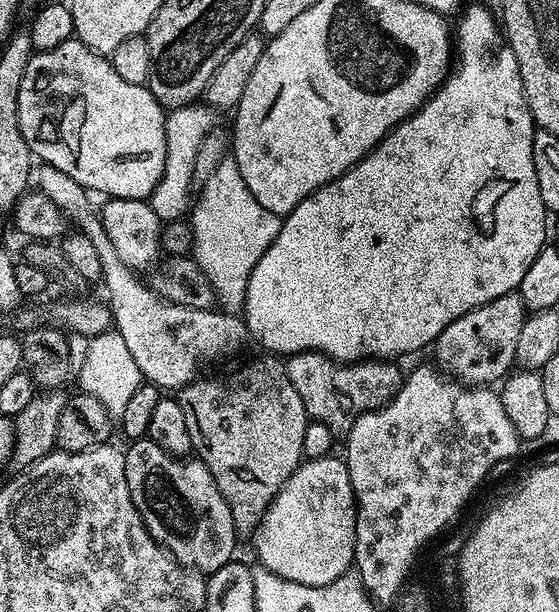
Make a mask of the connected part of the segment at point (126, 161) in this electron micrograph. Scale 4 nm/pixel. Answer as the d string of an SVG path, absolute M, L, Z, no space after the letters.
M70 38L67 42L46 52L34 51L32 58L27 62L27 70L23 70L23 82L19 82L19 128L23 130L23 138L27 142L30 153L41 164L49 164L55 170L61 170L82 187L88 189L90 193L102 192L102 197L105 198L118 196L119 198L143 200L153 193L159 178L163 178L163 170L167 162L166 115L166 109L162 108L146 85L126 82L124 78L119 78L112 59L106 58L100 52L92 52L82 40L76 38Z

